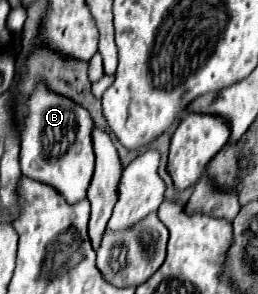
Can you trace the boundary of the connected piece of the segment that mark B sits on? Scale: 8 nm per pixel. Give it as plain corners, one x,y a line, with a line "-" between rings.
38,82
30,94
30,116
20,132
20,166
22,174
54,186
70,204
86,198
94,172
94,150
90,132
94,120
90,112
72,98
56,94
46,82

